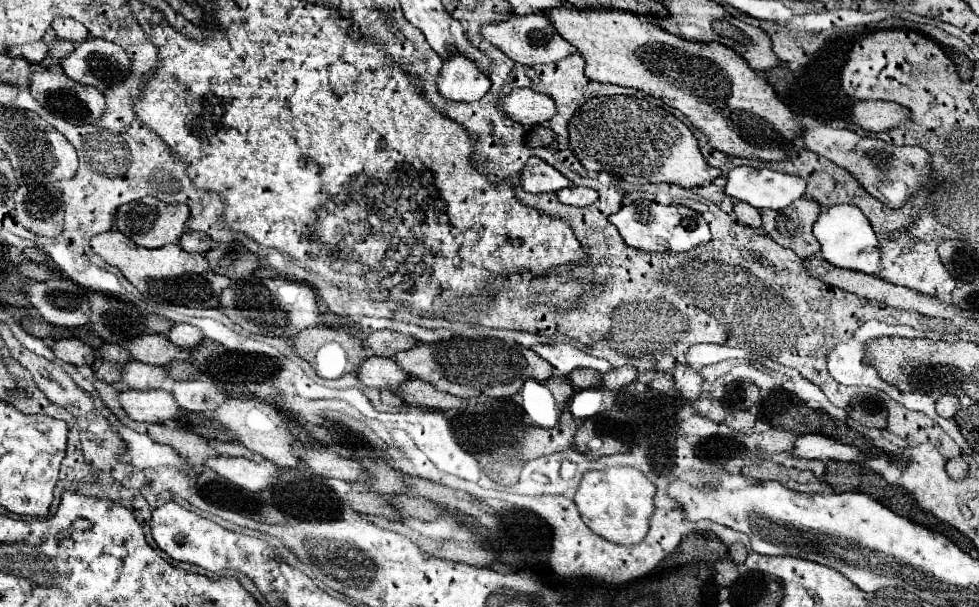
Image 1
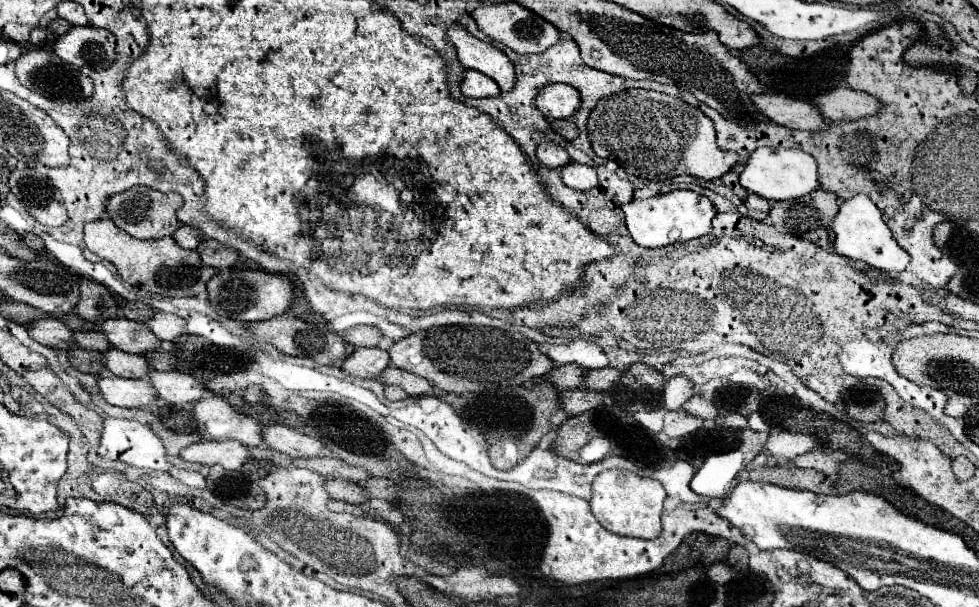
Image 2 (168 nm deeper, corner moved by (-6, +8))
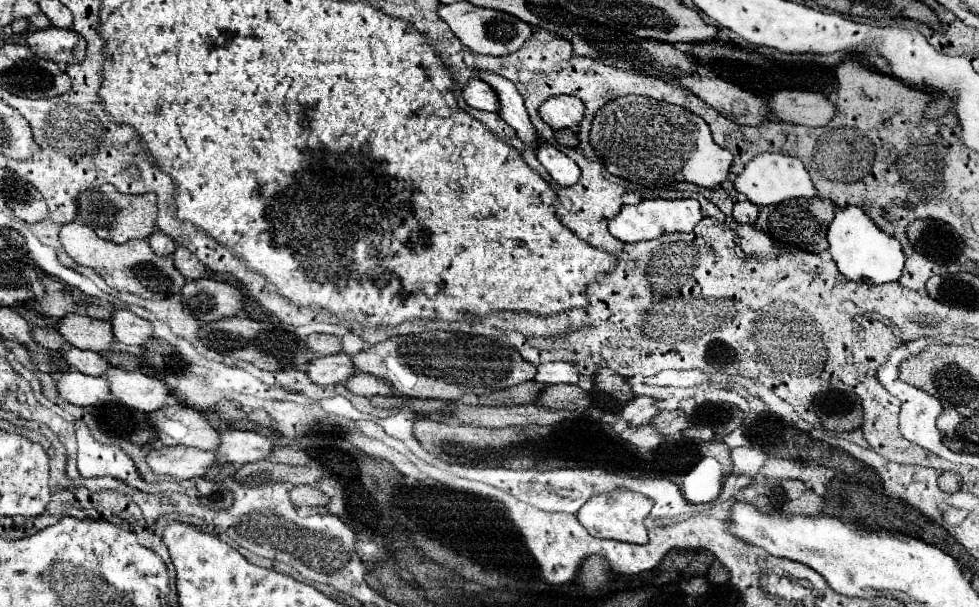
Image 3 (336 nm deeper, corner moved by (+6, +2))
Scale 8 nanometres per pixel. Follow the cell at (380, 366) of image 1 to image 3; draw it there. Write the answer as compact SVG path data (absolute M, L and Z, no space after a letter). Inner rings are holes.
M336 353L312 359L308 363L306 373L310 381L316 385L334 385L334 383L344 383L344 379L348 379L354 373L354 367L348 355Z

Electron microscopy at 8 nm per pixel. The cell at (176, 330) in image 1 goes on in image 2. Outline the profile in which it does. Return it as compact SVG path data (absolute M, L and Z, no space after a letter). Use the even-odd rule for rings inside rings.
M154 313L148 325L162 341L176 341L180 335L186 333L186 321L172 313Z

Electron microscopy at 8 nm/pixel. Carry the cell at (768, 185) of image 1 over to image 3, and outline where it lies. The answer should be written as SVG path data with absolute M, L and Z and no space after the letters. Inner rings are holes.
M762 153L754 157L746 169L736 177L734 187L738 193L746 195L748 201L756 205L770 205L770 203L782 203L786 199L796 199L796 197L814 197L816 189L810 181L808 171L804 169L802 161L798 157L788 157L780 153Z

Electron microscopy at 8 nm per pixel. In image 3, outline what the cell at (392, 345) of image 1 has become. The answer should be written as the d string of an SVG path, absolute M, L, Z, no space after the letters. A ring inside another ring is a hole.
M310 335L306 339L306 347L314 355L330 355L340 351L340 341L332 335Z

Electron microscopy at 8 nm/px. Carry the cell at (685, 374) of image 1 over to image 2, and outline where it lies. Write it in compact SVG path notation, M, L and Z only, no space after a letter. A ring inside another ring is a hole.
M676 375L666 381L662 401L666 409L680 409L692 395L694 395L694 383L684 375Z

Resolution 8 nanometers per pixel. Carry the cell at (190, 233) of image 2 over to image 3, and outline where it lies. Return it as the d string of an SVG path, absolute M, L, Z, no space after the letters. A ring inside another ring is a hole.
M154 231L148 237L148 243L150 243L150 247L152 247L152 251L156 255L170 255L176 249L176 245L172 243L172 239L168 235L164 235L162 231Z

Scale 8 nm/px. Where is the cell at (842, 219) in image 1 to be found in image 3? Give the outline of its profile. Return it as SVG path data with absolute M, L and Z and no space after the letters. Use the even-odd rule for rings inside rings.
M844 207L838 209L830 227L828 227L828 243L830 243L830 255L836 261L838 271L848 277L850 281L866 281L870 279L870 283L874 285L882 285L882 283L890 283L890 281L898 281L904 269L904 253L900 243L896 243L896 239L892 239L890 235L886 235L884 231L880 231L874 221L860 209L860 207Z

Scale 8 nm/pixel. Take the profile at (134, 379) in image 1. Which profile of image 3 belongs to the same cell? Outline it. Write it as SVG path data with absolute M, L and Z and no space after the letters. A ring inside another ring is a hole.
M64 347L60 349L62 357L70 367L84 375L104 375L104 371L110 367L98 353L76 349L76 347Z

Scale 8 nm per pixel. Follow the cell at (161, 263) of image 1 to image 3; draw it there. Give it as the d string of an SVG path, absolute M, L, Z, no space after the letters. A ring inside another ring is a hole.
M72 221L60 229L60 243L78 265L94 269L116 291L128 291L144 299L166 299L170 295L178 295L186 283L186 279L174 269L172 259L154 255L148 241L128 241L124 245L116 245L100 239L84 223Z

